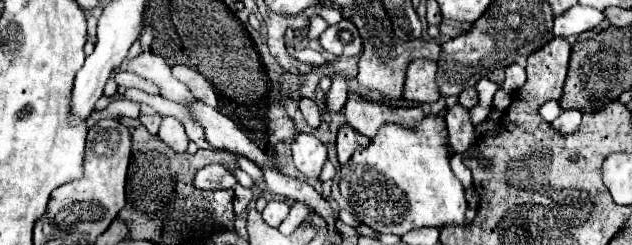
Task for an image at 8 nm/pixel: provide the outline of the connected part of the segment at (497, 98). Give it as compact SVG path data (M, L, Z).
M499 88L493 99L493 106L502 112L505 112L511 102L511 95L507 94L502 88Z

